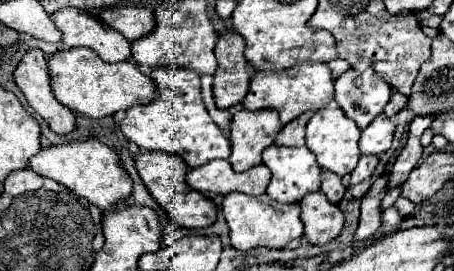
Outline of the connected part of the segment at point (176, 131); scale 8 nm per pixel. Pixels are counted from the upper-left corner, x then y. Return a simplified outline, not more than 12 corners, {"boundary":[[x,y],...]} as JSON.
{"boundary":[[152,71],[160,97],[126,111],[124,137],[190,169],[230,157],[200,75]]}

